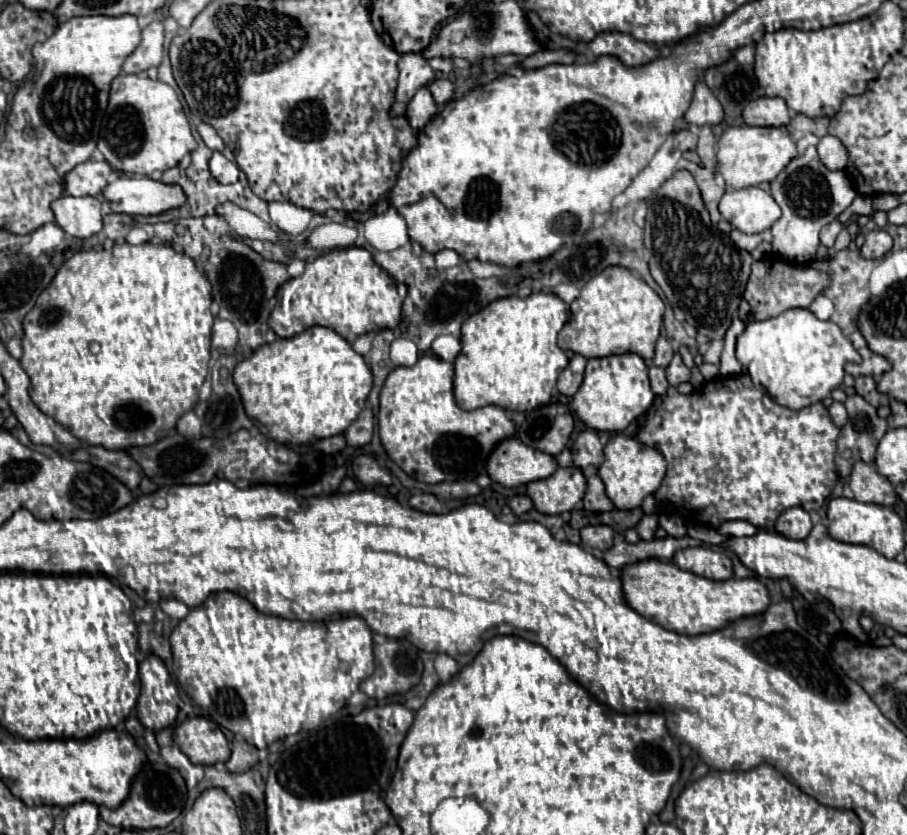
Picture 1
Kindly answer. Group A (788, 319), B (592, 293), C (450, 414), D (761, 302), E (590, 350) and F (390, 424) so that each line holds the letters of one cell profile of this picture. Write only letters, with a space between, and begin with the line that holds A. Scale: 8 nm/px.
A
B E
C F
D

